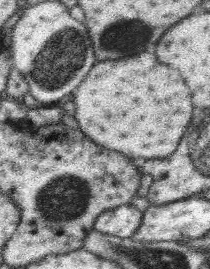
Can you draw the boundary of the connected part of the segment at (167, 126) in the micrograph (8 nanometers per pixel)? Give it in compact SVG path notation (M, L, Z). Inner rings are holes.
M153 53L97 63L77 87L73 103L73 116L91 141L139 161L169 157L193 117L191 89L183 75L159 63Z

